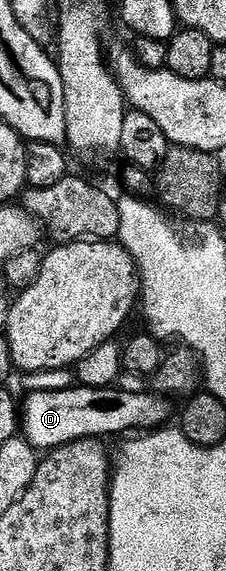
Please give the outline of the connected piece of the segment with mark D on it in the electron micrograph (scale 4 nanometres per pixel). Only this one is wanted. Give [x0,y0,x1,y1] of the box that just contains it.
[22,384,173,452]

